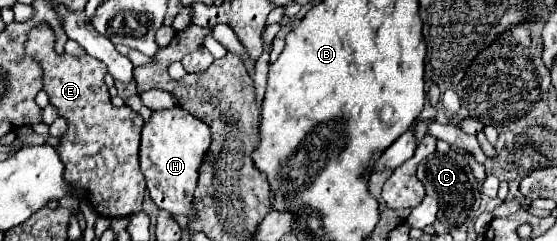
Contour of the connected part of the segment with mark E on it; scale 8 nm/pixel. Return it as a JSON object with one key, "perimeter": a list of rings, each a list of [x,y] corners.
{"perimeter":[[[53,54],[51,58],[45,58],[41,62],[41,68],[43,90],[47,92],[49,102],[57,108],[59,116],[67,118],[67,130],[57,146],[59,158],[63,158],[65,164],[65,182],[69,182],[73,188],[87,188],[89,204],[103,218],[121,218],[141,212],[141,202],[145,196],[145,178],[139,168],[139,138],[143,118],[129,106],[115,108],[109,102],[108,87],[104,83],[104,77],[108,73],[107,67],[97,58],[91,58],[87,54],[79,58],[69,54]]]}

